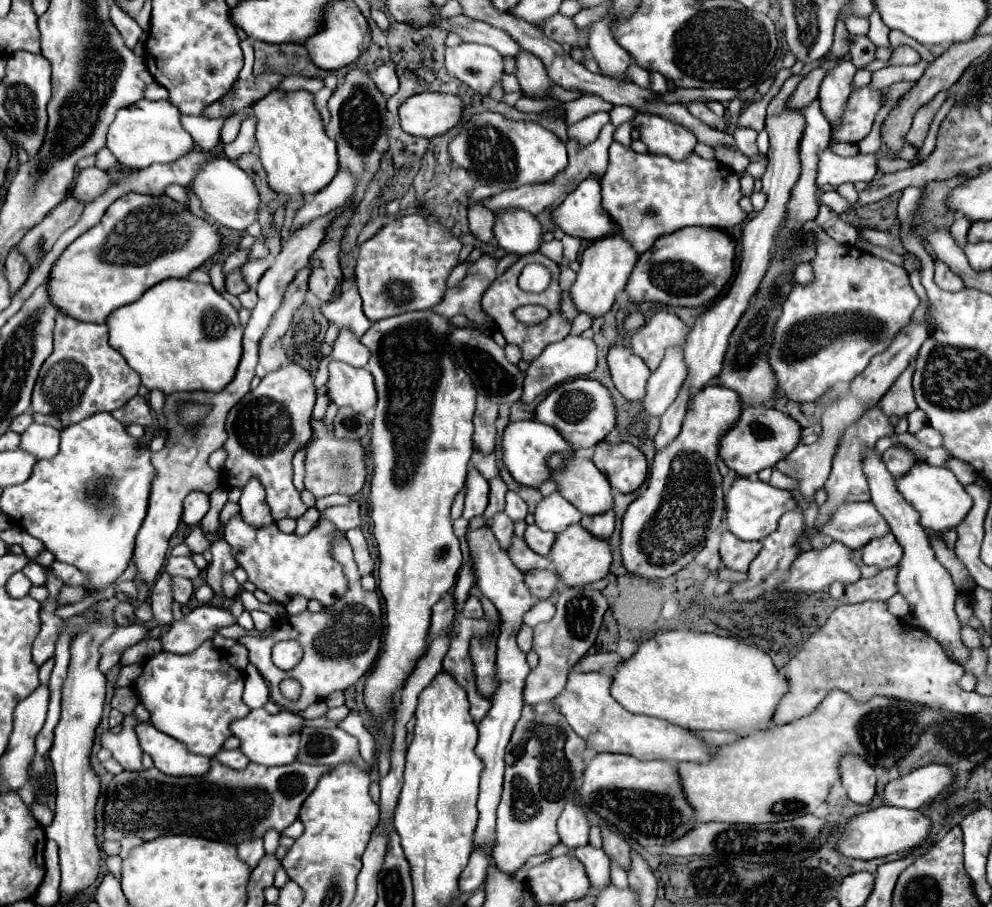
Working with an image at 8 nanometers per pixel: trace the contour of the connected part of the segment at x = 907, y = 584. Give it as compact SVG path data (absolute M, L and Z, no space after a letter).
M868 449L864 453L864 473L868 477L872 503L884 515L884 519L888 521L888 525L894 531L896 541L904 549L904 555L902 555L902 559L898 563L896 587L898 587L900 595L908 601L910 615L918 621L920 629L924 629L930 637L940 641L940 645L944 647L944 651L946 651L946 655L950 659L954 659L956 663L962 663L962 659L968 657L968 647L960 639L960 623L958 623L958 615L954 611L958 589L956 589L956 585L952 581L952 575L938 563L938 559L936 559L936 555L934 555L934 551L930 547L928 535L924 533L924 529L920 525L918 513L898 493L894 477L890 475L890 471L886 469L882 457L874 449Z

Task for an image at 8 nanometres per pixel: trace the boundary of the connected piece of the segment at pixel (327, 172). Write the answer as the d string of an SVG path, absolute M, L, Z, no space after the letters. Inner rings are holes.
M274 89L260 101L252 103L256 117L256 141L260 161L268 173L268 183L274 191L288 197L314 195L322 191L338 173L336 143L326 135L322 117L314 107L314 95L308 91Z

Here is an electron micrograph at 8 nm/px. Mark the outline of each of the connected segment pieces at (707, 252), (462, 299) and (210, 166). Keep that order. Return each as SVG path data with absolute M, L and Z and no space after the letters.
M684 227L672 235L664 235L656 245L644 253L626 285L626 297L630 303L662 303L662 305L680 305L680 307L700 307L714 301L722 289L728 285L734 271L736 241L726 231L706 229L706 227Z
M480 257L472 267L468 269L468 275L460 281L456 289L446 289L442 301L434 305L430 311L442 315L442 317L454 317L454 315L466 315L470 321L474 321L480 327L486 327L492 331L494 323L484 313L480 299L482 293L490 287L490 283L496 279L496 259L492 257Z
M212 157L200 171L200 175L192 181L192 191L200 197L202 209L206 215L210 215L216 223L246 231L256 219L258 219L258 207L260 207L260 195L256 191L254 181L248 177L246 171L242 171L234 161L226 157Z

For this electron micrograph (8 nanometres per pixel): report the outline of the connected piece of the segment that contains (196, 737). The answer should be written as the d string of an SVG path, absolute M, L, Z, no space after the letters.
M204 641L196 651L176 655L162 651L142 663L142 675L134 683L138 701L150 711L150 723L166 735L182 741L192 753L214 757L232 735L230 723L250 713L242 701L244 673L232 667L212 641Z

